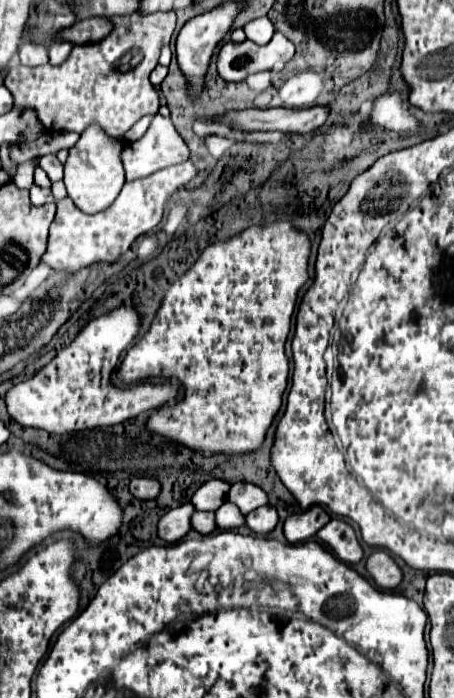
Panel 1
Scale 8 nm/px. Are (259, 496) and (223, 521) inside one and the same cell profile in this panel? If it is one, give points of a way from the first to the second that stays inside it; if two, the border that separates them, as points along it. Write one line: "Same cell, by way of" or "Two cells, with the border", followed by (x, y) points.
Two cells, with the border (227, 501), (230, 501), (232, 504), (235, 504), (245, 517)

